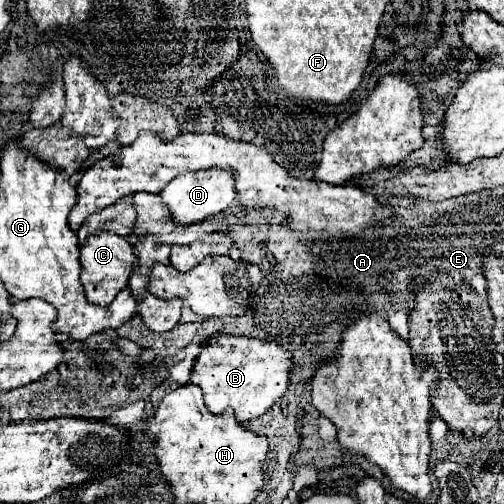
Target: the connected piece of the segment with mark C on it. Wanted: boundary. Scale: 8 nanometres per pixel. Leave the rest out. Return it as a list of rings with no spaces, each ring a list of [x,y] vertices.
[[[97,233],[91,235],[83,245],[81,245],[81,283],[85,287],[85,295],[89,303],[107,307],[121,289],[127,287],[131,273],[139,267],[139,259],[133,251],[133,245],[115,233]]]

